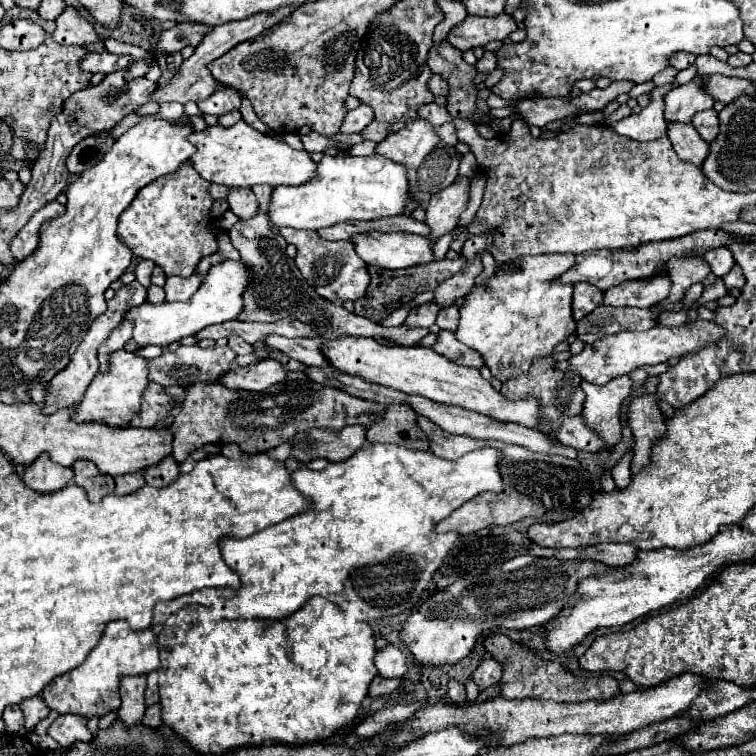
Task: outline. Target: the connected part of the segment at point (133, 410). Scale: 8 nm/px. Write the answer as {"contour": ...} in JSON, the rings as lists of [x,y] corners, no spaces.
{"contour":[[[117,350],[117,354],[111,354],[111,366],[109,372],[97,374],[93,382],[89,384],[79,410],[75,414],[77,422],[101,422],[113,428],[125,428],[129,426],[131,418],[137,414],[141,408],[141,398],[145,388],[149,386],[149,366],[147,358],[137,356],[135,352],[129,350]]]}

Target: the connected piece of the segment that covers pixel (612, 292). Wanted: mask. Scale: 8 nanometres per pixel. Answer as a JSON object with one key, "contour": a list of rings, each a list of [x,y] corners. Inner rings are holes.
{"contour":[[[667,274],[653,276],[643,280],[629,280],[621,286],[613,286],[605,290],[603,304],[609,306],[635,306],[635,308],[651,308],[663,302],[669,296],[671,280]]]}

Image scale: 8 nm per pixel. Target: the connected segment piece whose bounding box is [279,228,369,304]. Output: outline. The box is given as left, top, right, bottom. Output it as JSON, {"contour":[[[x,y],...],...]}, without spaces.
{"contour":[[[279,228],[279,232],[289,244],[297,246],[295,264],[301,270],[303,278],[309,282],[309,286],[315,288],[319,296],[335,304],[343,304],[343,300],[357,300],[365,294],[369,286],[367,264],[361,262],[351,242],[329,242],[321,238],[317,232],[297,230],[297,228]]]}

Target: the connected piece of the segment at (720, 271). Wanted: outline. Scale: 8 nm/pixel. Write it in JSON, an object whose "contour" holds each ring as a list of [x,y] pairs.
{"contour":[[[723,248],[723,250],[711,250],[709,254],[703,256],[703,260],[709,264],[711,272],[713,272],[717,278],[721,278],[723,274],[727,274],[727,270],[733,268],[733,264],[735,264],[733,254],[731,254],[729,248]]]}

